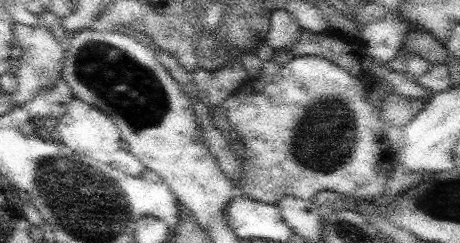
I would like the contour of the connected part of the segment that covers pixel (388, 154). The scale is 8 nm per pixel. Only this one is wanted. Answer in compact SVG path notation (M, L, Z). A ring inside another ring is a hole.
M304 56L295 57L291 61L279 65L274 58L263 62L260 75L250 77L243 83L233 95L229 96L225 101L225 114L231 126L231 133L228 136L234 136L235 139L243 143L243 158L241 158L243 166L243 177L240 179L241 196L247 196L260 202L276 204L283 196L295 196L304 200L313 200L317 193L321 191L336 191L341 195L346 195L349 200L361 199L370 201L380 196L386 189L394 168L394 153L390 147L389 141L385 138L386 130L382 126L380 114L375 106L369 102L369 91L365 88L365 84L355 78L355 75L347 72L342 66L336 65L335 62L325 57Z

